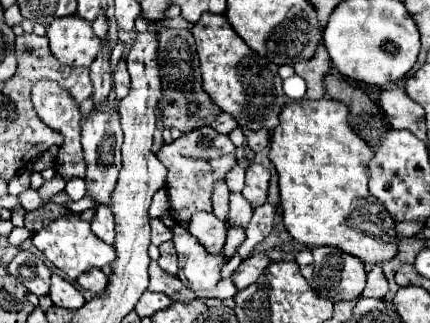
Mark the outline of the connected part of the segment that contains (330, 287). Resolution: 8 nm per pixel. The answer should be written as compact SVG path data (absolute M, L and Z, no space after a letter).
M331 246L313 248L315 270L311 290L325 300L355 300L365 288L365 264Z

